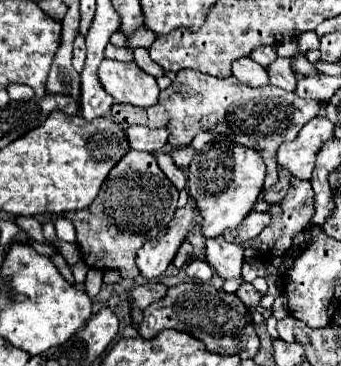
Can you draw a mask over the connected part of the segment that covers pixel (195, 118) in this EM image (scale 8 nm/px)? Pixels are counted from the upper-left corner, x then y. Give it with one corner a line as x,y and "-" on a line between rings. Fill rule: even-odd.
180,70
172,86
160,92
160,102
152,108
136,108
128,104
114,104
112,118
122,126
128,128
132,124
142,124
148,128
168,128
168,144
172,148
184,148
192,142
192,138
202,130
216,130
218,134
230,134
230,140
238,146
246,146
256,150
264,164
266,176
263,191
276,184
278,178
278,162
276,152
282,142
294,140
302,126
314,118
320,110
318,102
308,102
298,98
294,92
280,90
272,84
264,88
250,88
236,82
234,76
214,78
202,74
198,70
-
166,106
166,110
164,110

